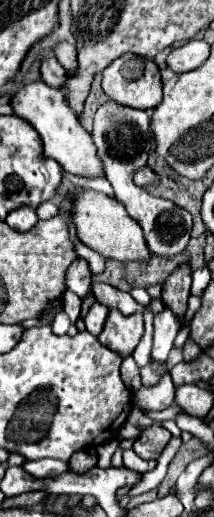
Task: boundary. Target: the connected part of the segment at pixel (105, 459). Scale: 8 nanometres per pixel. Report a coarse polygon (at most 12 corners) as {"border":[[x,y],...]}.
{"border":[[118,440],[98,446],[97,466],[110,468]]}

